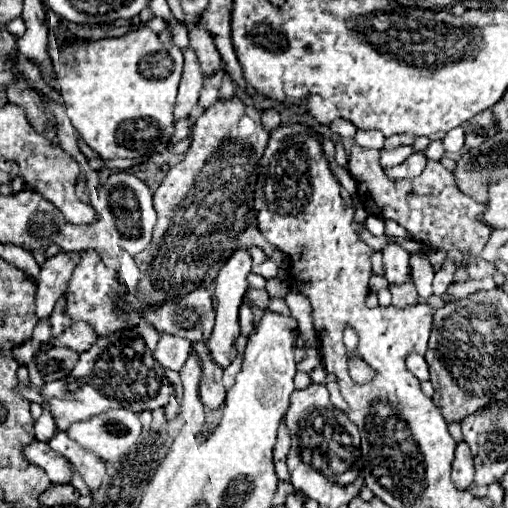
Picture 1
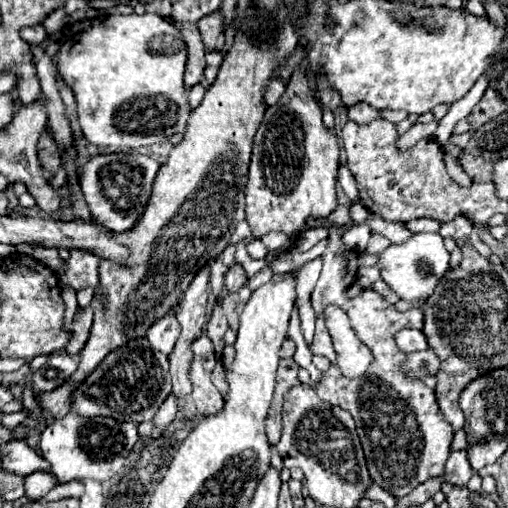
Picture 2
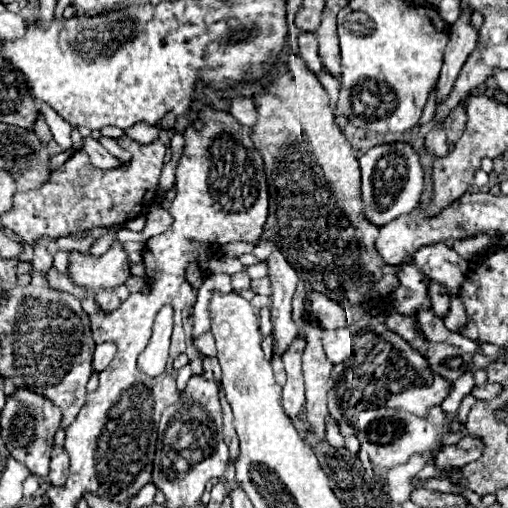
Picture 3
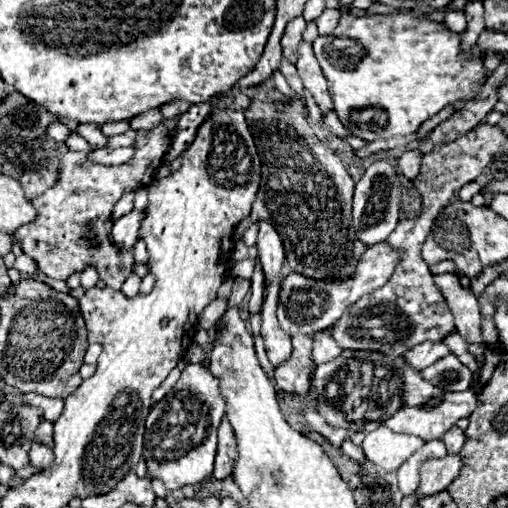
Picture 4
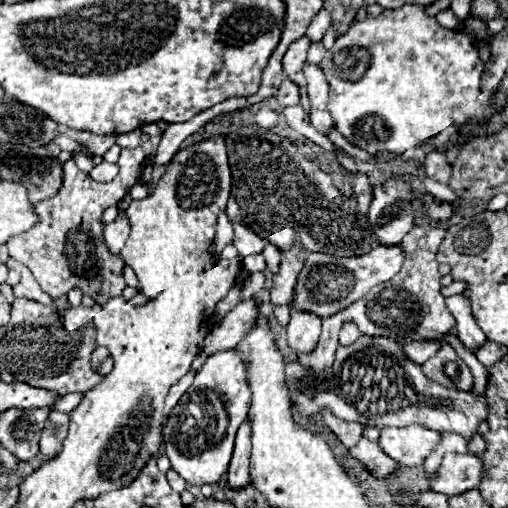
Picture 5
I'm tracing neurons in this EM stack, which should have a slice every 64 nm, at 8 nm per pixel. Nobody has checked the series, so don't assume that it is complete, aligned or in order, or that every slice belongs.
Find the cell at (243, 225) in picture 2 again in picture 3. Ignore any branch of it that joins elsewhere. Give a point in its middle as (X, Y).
(265, 247)

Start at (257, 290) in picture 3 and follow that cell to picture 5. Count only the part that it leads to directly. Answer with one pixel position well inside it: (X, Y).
(254, 284)

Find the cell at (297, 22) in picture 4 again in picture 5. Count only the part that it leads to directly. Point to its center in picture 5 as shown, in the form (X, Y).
(295, 58)

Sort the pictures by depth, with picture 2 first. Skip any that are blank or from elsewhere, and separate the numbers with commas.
2, 3, 1, 4, 5

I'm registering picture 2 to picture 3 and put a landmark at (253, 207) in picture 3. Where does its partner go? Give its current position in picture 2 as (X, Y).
(265, 191)

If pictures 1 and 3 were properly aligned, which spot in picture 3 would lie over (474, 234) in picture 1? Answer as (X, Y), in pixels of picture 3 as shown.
(35, 228)

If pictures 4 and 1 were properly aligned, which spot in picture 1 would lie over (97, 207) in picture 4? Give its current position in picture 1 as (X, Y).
(413, 221)

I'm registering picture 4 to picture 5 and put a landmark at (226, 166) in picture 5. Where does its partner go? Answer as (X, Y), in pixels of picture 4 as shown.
(252, 150)

